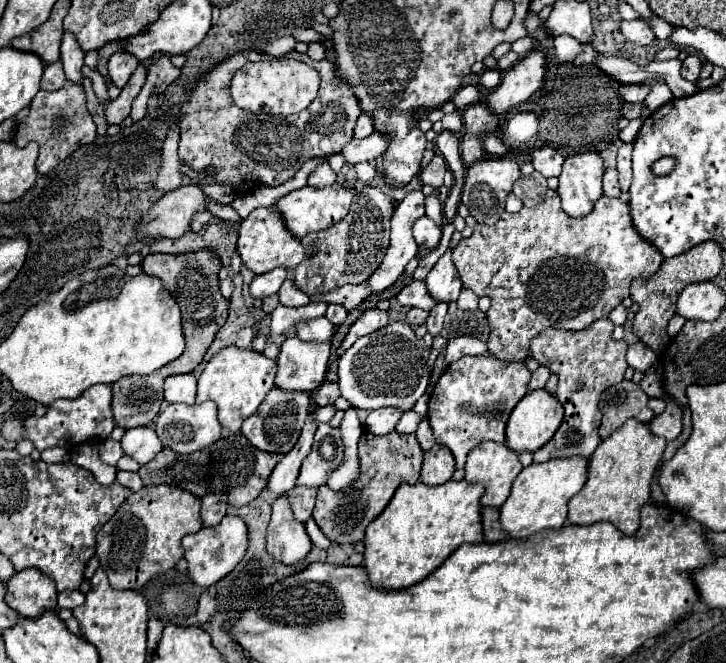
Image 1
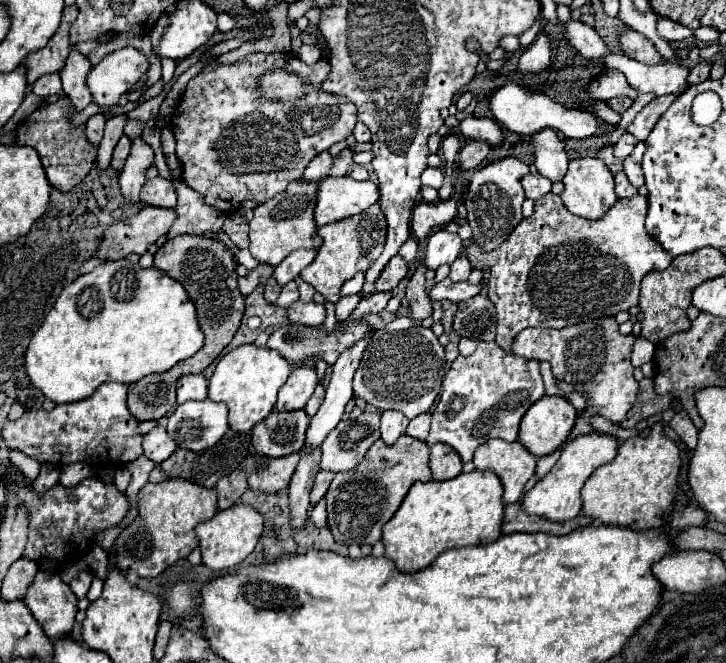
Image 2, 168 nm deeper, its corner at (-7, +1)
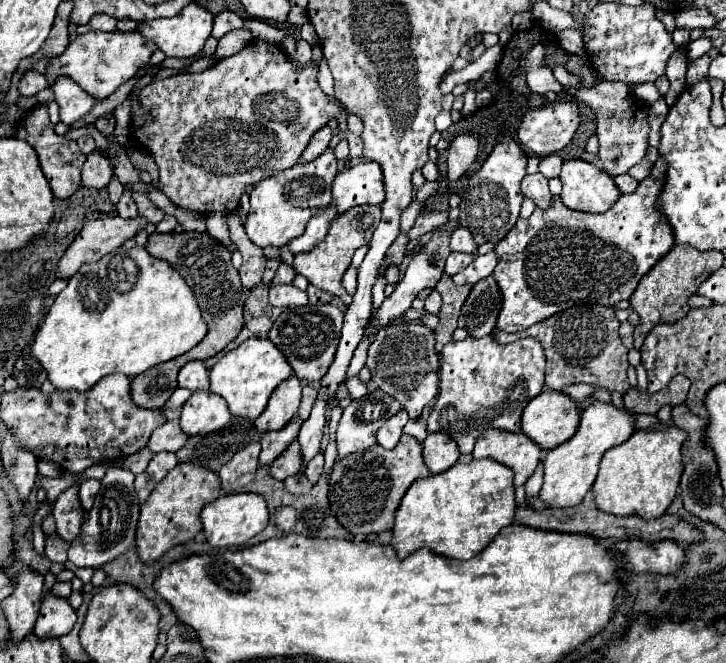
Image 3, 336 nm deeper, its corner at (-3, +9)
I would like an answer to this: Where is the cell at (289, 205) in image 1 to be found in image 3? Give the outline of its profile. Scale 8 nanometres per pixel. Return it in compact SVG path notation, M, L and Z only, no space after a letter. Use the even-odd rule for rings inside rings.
M364 161L336 173L332 183L332 207L338 213L344 213L356 205L378 205L382 201L384 187L378 163Z

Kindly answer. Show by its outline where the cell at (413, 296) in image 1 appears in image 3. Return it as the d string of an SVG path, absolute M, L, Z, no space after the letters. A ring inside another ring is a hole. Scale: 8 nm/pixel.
M490 251L486 255L476 255L474 263L470 263L464 271L456 273L452 277L452 281L456 285L474 285L480 279L486 279L494 271L494 267L496 267L496 253L494 251Z

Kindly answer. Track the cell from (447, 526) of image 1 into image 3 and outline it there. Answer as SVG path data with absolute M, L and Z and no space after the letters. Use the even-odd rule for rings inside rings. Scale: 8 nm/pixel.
M480 459L468 465L456 463L444 473L414 481L394 515L392 547L400 559L426 547L452 559L470 559L506 525L514 521L512 471L498 461Z

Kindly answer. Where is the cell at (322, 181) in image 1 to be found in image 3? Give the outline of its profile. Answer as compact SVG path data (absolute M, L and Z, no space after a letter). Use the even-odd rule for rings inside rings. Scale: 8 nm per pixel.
M324 127L324 131L318 131L318 135L312 137L312 143L308 143L308 149L304 149L304 155L300 159L314 161L328 149L330 139L332 139L332 131L330 131L330 127Z

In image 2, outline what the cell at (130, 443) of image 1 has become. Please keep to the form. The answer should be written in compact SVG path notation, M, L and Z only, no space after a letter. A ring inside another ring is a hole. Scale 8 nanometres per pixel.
M156 427L144 435L144 455L156 465L168 459L176 449L178 449L176 441L168 437L168 431L164 427Z

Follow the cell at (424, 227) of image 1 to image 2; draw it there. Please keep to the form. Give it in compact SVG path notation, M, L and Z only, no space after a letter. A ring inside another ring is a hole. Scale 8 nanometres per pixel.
M436 229L428 237L428 249L426 249L426 267L438 269L440 265L448 263L452 265L454 259L462 253L464 241L456 233L448 233L446 229Z

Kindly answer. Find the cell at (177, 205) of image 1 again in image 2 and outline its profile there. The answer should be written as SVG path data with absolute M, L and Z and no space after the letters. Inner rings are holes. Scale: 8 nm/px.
M144 207L126 221L114 223L104 231L100 249L96 249L98 259L118 261L130 253L142 255L160 235L166 235L176 219L174 209Z

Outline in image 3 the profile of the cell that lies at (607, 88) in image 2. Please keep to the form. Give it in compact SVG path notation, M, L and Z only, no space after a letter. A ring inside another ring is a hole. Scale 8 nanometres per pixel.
M556 67L554 69L554 77L562 83L562 85L572 85L572 87L578 87L582 83L582 79L574 73L570 73L566 67Z

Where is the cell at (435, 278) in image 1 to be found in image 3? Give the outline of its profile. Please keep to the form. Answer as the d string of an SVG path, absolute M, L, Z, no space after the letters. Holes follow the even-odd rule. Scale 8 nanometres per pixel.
M450 253L450 257L446 259L446 269L444 271L448 275L456 275L462 269L466 269L472 263L472 259L474 259L474 255L470 255L470 253Z

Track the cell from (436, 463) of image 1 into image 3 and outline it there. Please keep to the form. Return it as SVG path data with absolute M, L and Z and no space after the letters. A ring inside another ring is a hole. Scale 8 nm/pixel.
M428 433L422 447L424 447L424 461L430 469L430 473L434 473L434 475L450 469L460 457L460 451L458 451L454 439L450 439L444 433Z

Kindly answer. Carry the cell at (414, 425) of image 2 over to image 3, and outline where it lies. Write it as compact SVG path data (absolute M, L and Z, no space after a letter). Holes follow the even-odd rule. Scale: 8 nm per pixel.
M418 417L418 419L408 419L408 423L404 425L404 433L416 437L418 441L424 441L426 435L428 435L428 433L426 433L426 421L424 421L422 417Z

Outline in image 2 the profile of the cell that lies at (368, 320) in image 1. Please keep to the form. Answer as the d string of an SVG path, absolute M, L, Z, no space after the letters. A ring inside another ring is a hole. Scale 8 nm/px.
M288 323L286 327L274 329L274 333L268 339L268 347L276 349L286 361L294 361L294 363L316 363L318 359L324 359L328 365L334 365L334 361L338 359L338 355L352 347L360 337L364 337L370 331L370 327L366 323L358 323L352 327L344 327L344 331L326 331L324 327L300 327L298 323Z

